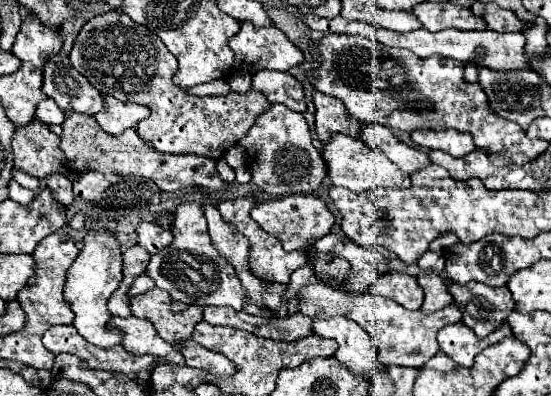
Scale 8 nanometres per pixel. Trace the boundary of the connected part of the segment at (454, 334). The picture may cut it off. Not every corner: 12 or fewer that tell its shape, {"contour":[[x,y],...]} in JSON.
{"contour":[[463,323],[447,325],[437,341],[453,361],[471,367],[489,345],[511,337],[511,327],[479,339]]}

